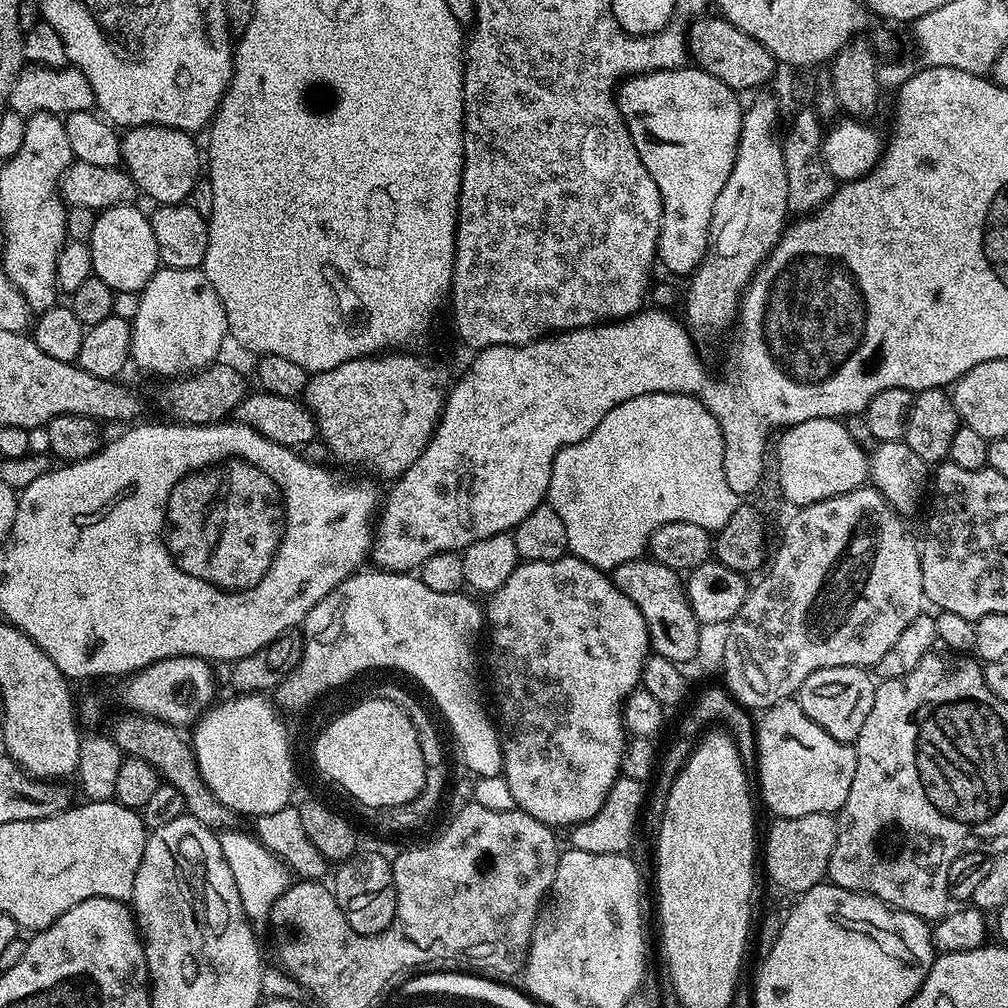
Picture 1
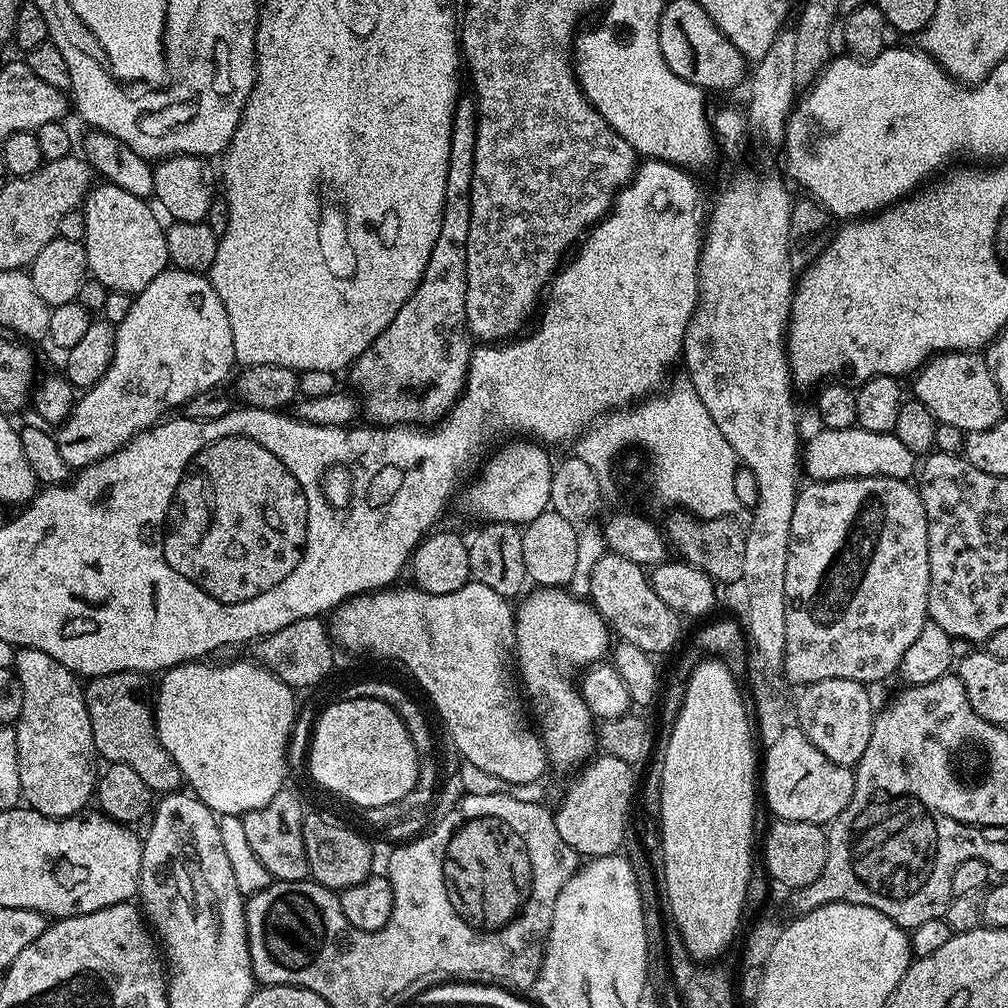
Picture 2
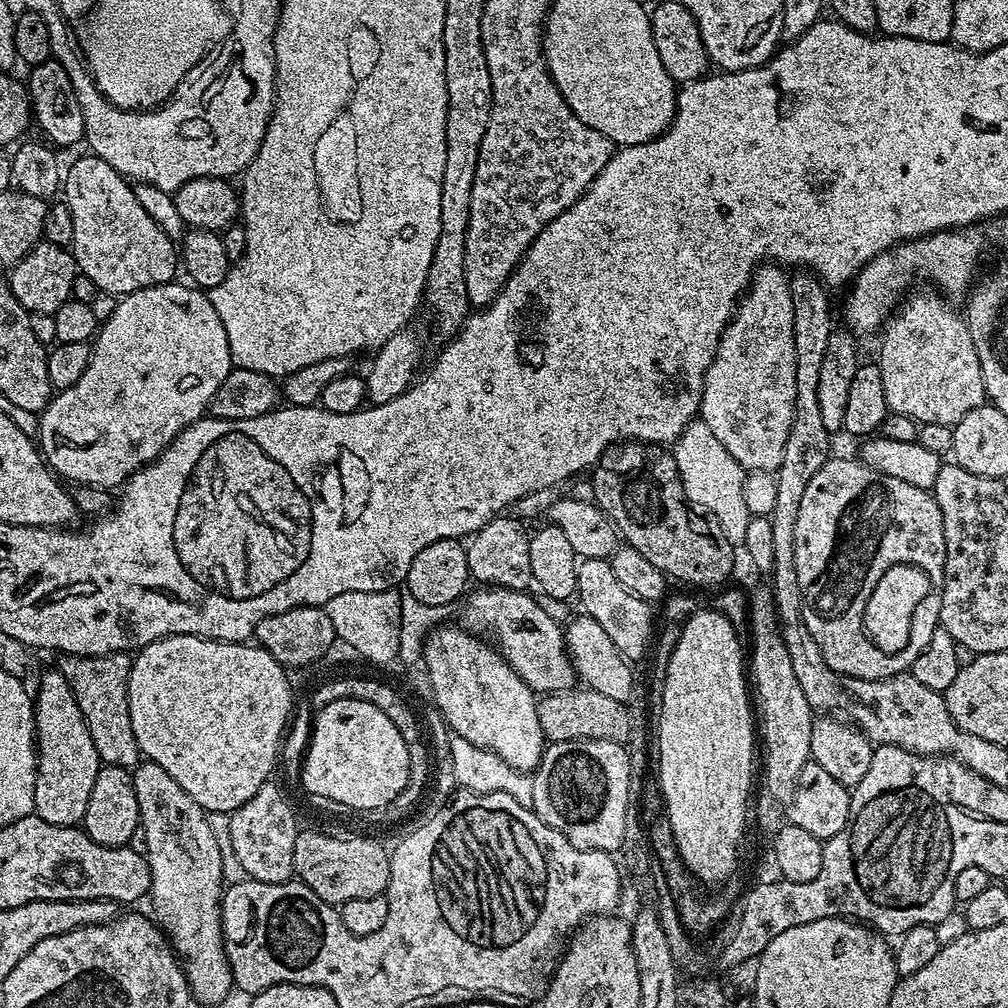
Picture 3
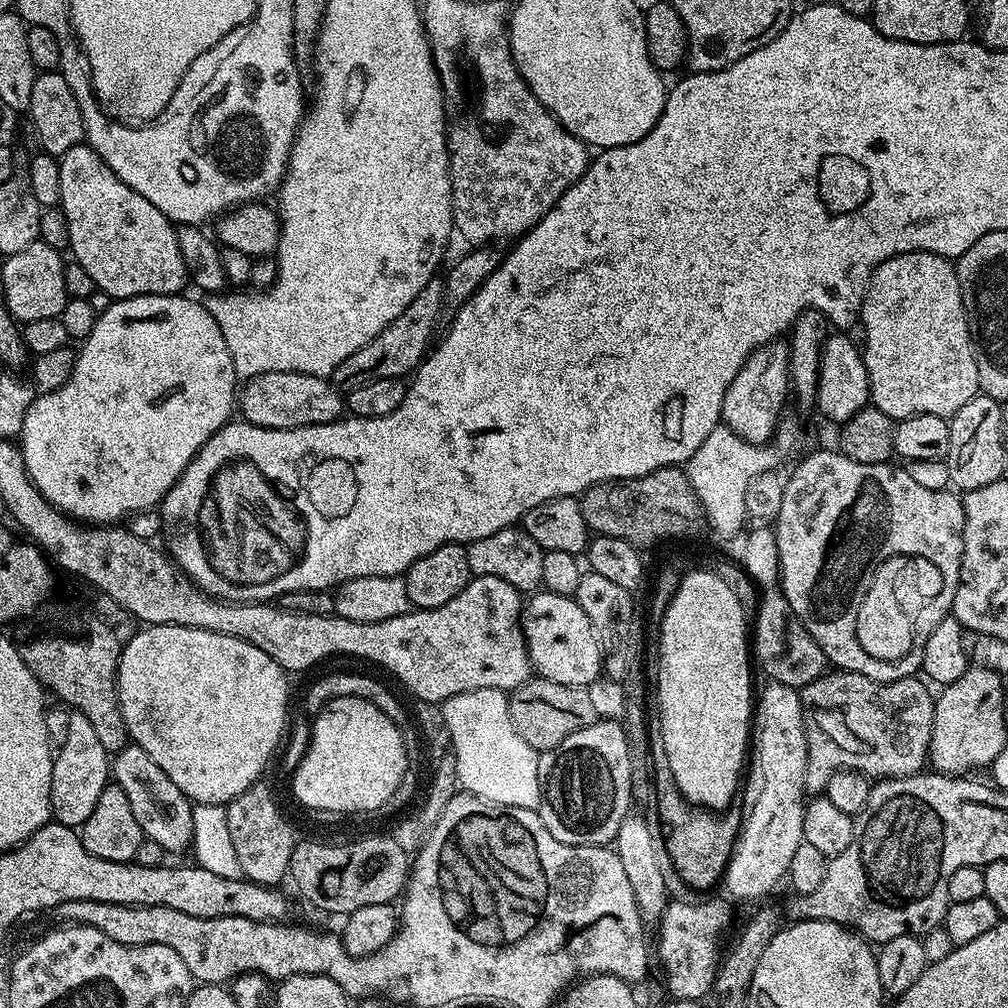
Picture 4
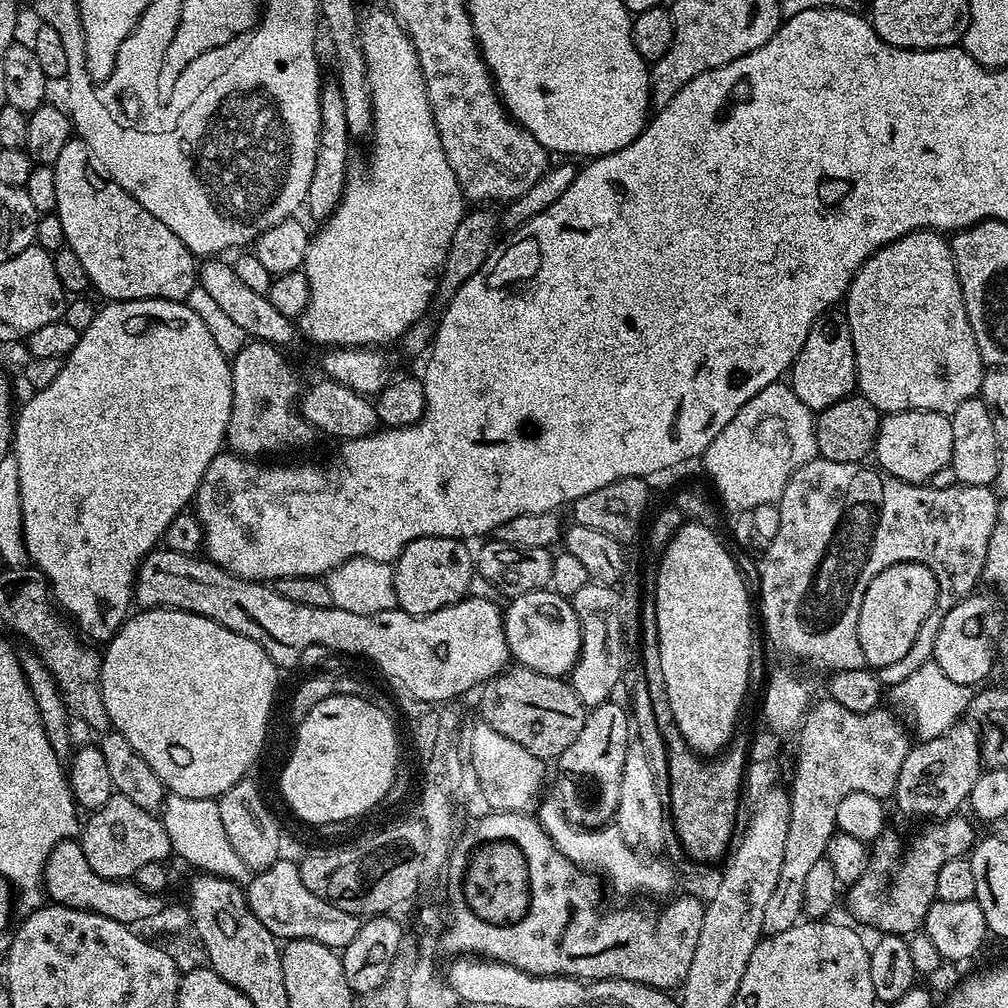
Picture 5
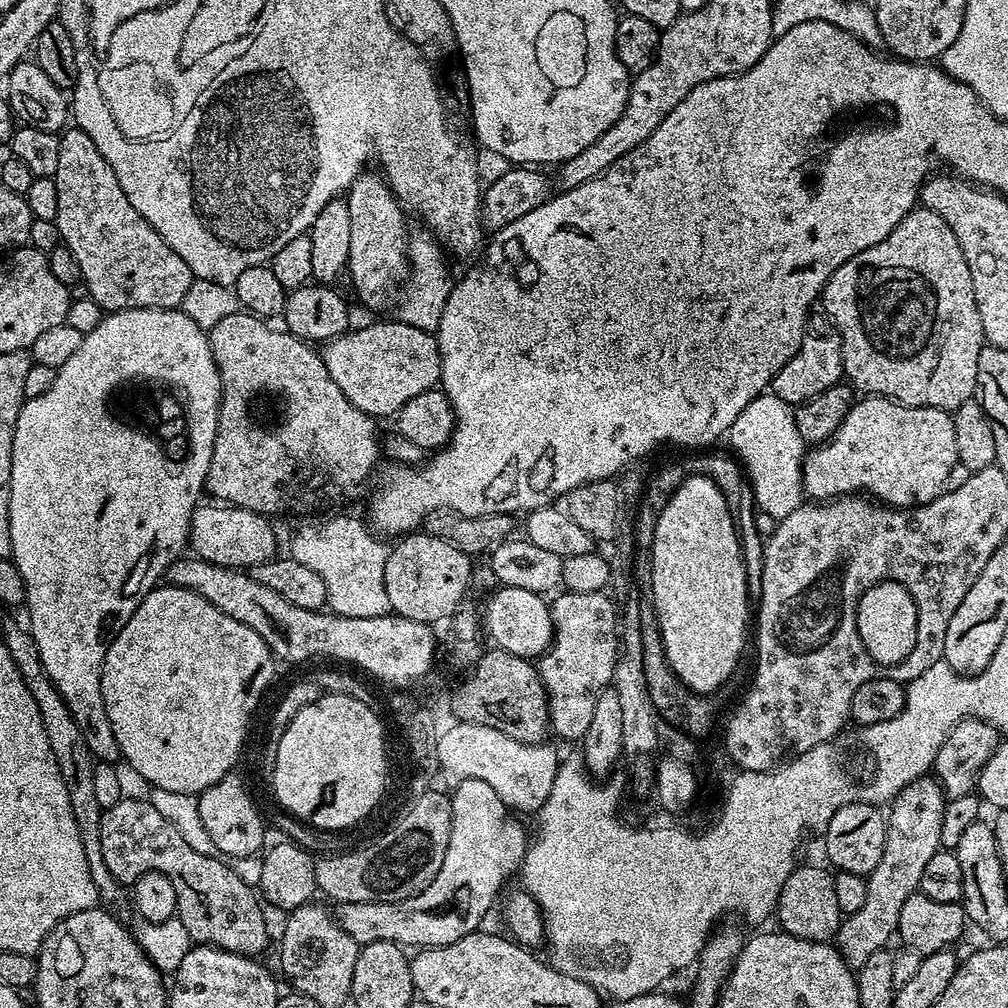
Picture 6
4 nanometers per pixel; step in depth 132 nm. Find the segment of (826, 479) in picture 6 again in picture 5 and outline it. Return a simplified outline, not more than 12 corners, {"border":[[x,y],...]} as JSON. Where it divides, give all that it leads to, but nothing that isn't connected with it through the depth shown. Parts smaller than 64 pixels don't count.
{"border":[[889,412],[874,460],[911,484],[949,467],[951,419]]}

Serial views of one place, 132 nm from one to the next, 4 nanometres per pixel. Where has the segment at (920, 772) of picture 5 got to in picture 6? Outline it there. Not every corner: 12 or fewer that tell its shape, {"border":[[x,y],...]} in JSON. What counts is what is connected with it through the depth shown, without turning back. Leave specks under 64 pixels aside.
{"border":[[910,781],[886,812],[866,902],[834,937],[860,969],[897,935],[941,851],[940,781]]}

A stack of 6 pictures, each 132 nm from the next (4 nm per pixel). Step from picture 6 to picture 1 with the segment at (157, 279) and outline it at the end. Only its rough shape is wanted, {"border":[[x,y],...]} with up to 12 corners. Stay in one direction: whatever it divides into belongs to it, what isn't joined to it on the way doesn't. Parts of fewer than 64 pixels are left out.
{"border":[[130,204],[97,215],[92,270],[117,294],[161,267],[152,221]]}

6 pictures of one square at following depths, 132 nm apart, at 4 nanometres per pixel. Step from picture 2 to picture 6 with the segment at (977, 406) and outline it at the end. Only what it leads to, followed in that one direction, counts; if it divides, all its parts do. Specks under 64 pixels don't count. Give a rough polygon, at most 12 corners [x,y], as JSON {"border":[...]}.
{"border":[[917,206],[822,305],[857,393],[952,412],[986,346],[954,230]]}

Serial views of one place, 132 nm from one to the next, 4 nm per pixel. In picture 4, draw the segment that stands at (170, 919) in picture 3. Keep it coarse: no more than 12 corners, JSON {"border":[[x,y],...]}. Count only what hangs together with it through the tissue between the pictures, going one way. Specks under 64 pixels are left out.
{"border":[[129,742],[110,760],[147,839],[189,851],[193,801]]}

